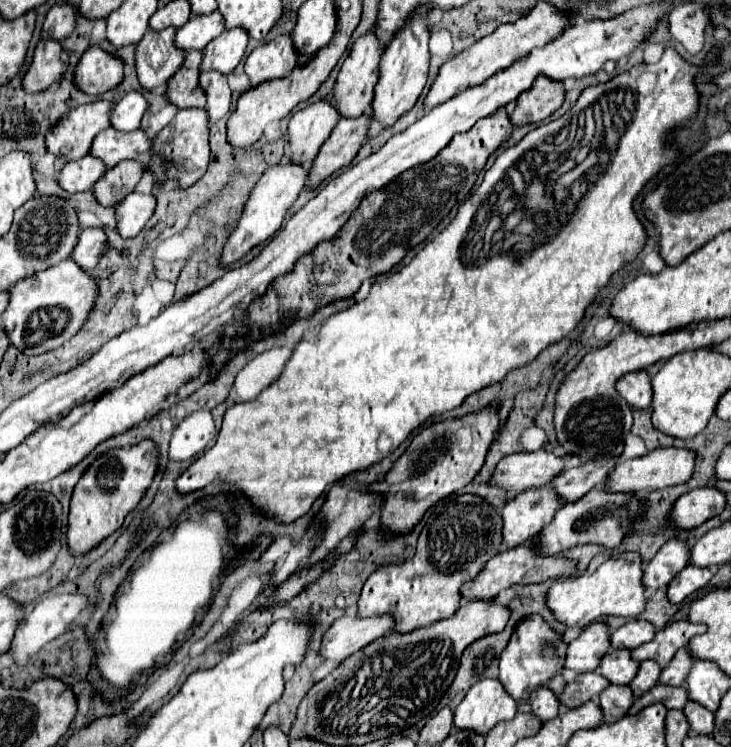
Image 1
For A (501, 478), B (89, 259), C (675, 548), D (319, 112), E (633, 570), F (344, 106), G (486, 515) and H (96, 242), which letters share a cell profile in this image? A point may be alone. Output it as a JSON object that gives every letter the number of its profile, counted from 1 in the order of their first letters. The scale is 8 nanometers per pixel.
{"A":1,"B":2,"C":3,"D":4,"E":5,"F":6,"G":7,"H":2}

